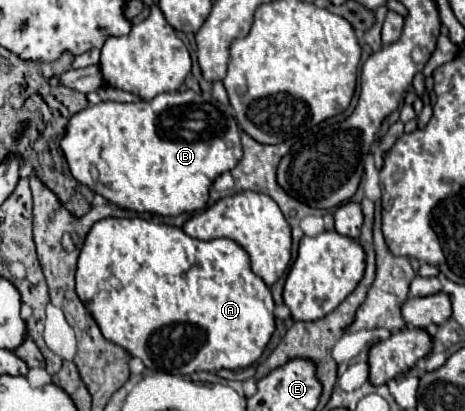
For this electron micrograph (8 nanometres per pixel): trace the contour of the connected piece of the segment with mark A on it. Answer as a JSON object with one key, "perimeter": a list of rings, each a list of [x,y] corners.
{"perimeter":[[[103,218],[93,224],[93,228],[89,230],[85,244],[81,248],[79,260],[77,260],[77,296],[81,298],[81,302],[85,302],[87,310],[93,314],[103,336],[109,342],[125,348],[131,356],[141,358],[143,364],[153,372],[185,376],[185,374],[193,374],[199,370],[219,372],[221,368],[229,368],[229,370],[249,368],[251,364],[255,364],[261,358],[271,334],[275,332],[275,314],[273,314],[275,302],[269,292],[269,286],[257,274],[253,274],[251,264],[249,264],[249,254],[241,246],[237,246],[237,242],[233,242],[229,238],[217,238],[217,240],[203,242],[203,240],[187,236],[177,226],[153,224],[143,218],[131,218],[131,220],[129,218]]]}

